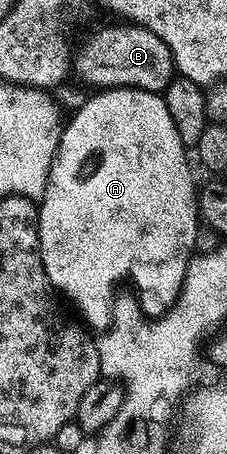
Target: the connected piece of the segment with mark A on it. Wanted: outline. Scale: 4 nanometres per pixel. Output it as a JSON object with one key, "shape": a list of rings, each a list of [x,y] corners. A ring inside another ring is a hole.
{"shape":[[[110,88],[101,89],[94,96],[86,101],[78,112],[63,125],[61,138],[58,140],[58,148],[55,152],[53,162],[50,164],[49,178],[45,192],[40,197],[38,210],[38,253],[44,262],[44,270],[50,279],[50,285],[54,291],[61,294],[67,301],[78,307],[77,315],[91,329],[105,330],[110,327],[110,317],[112,315],[112,301],[116,295],[114,283],[122,280],[125,276],[130,276],[130,280],[135,284],[136,295],[141,303],[143,312],[153,318],[161,316],[167,308],[172,307],[176,298],[182,293],[182,283],[186,277],[186,271],[190,265],[192,257],[195,255],[196,247],[194,243],[198,240],[198,228],[200,229],[200,217],[198,214],[197,183],[194,184],[194,176],[188,164],[187,145],[183,144],[180,134],[177,133],[176,126],[172,123],[172,116],[168,111],[165,97],[157,92],[144,91],[139,88]],[[86,154],[104,154],[104,170],[96,174],[88,184],[74,184],[74,174],[78,170],[78,162]]]}

